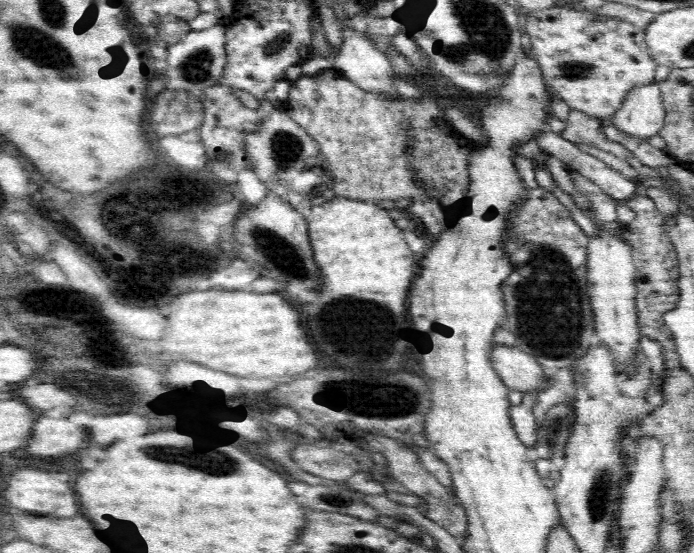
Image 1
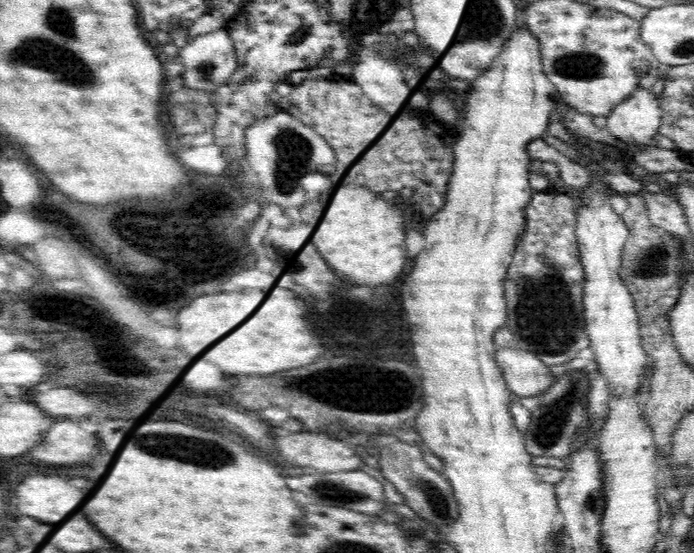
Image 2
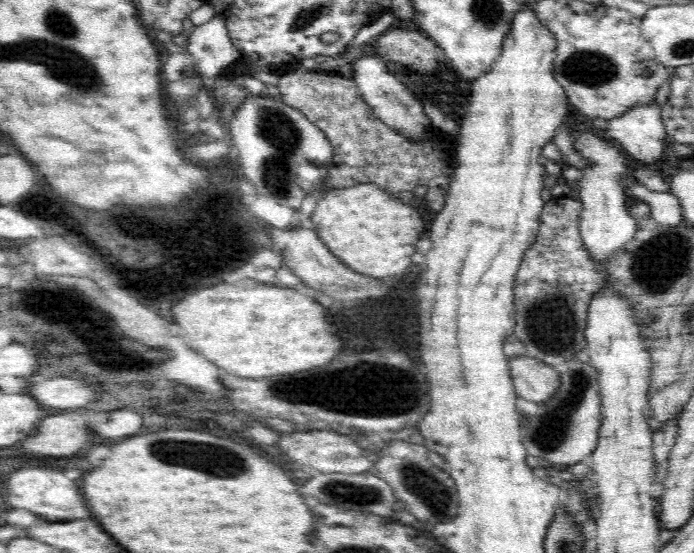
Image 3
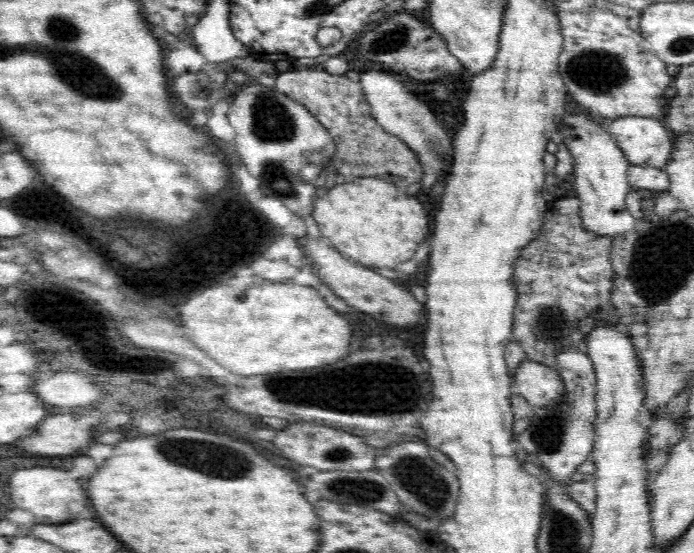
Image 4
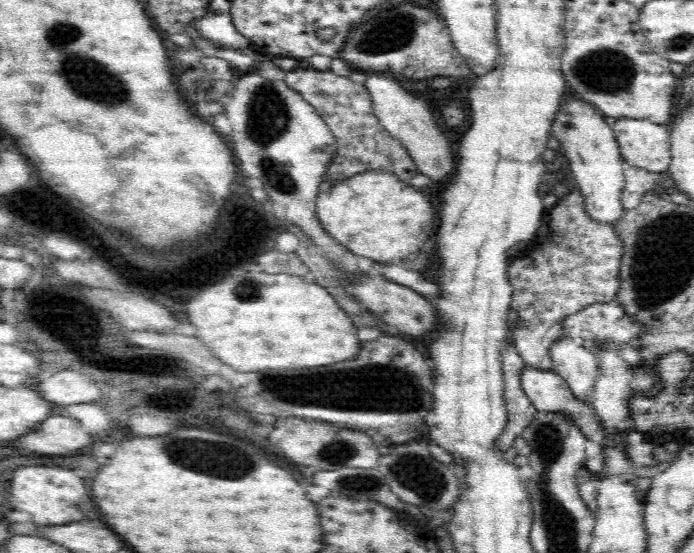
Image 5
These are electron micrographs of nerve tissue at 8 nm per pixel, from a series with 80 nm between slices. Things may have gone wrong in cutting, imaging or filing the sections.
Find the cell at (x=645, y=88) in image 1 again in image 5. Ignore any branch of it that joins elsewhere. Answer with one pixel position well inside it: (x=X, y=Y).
(x=644, y=144)

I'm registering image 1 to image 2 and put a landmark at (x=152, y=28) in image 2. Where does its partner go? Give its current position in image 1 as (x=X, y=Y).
(x=146, y=23)

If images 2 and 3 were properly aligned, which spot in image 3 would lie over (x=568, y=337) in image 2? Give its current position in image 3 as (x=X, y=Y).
(x=572, y=340)

